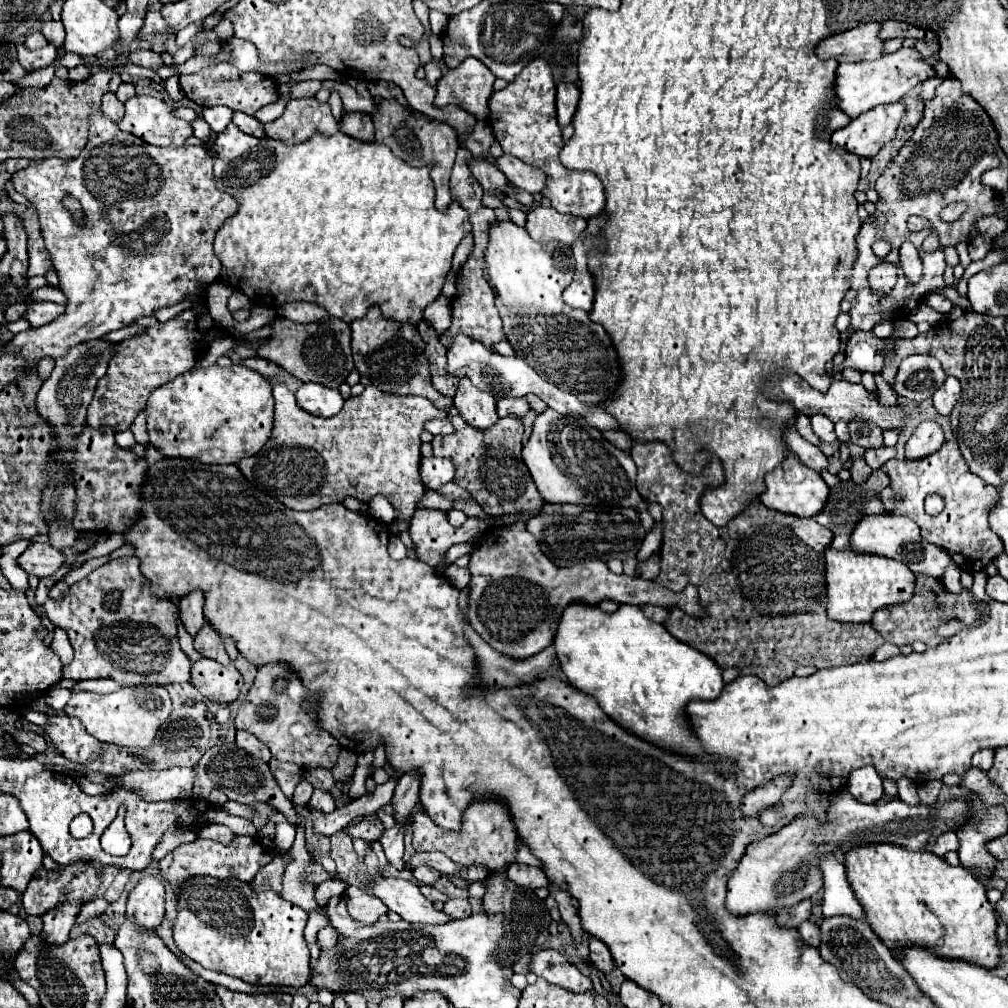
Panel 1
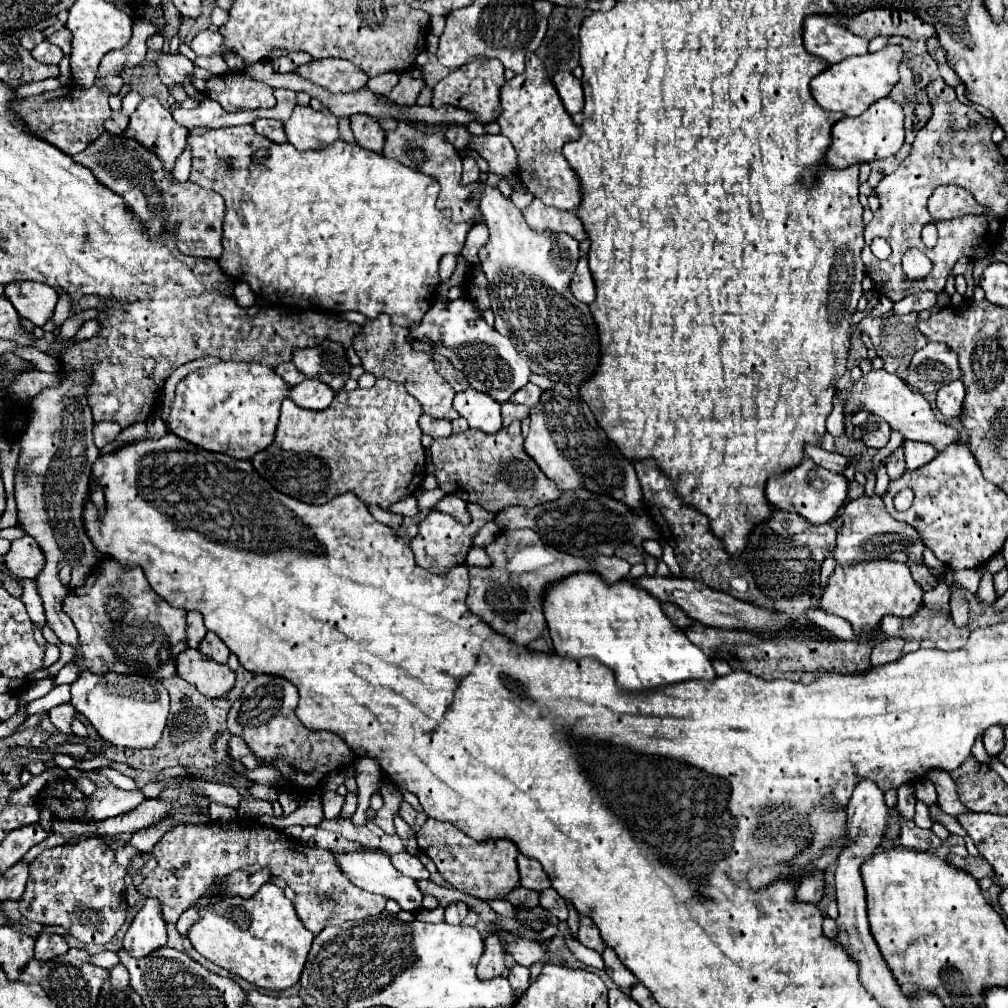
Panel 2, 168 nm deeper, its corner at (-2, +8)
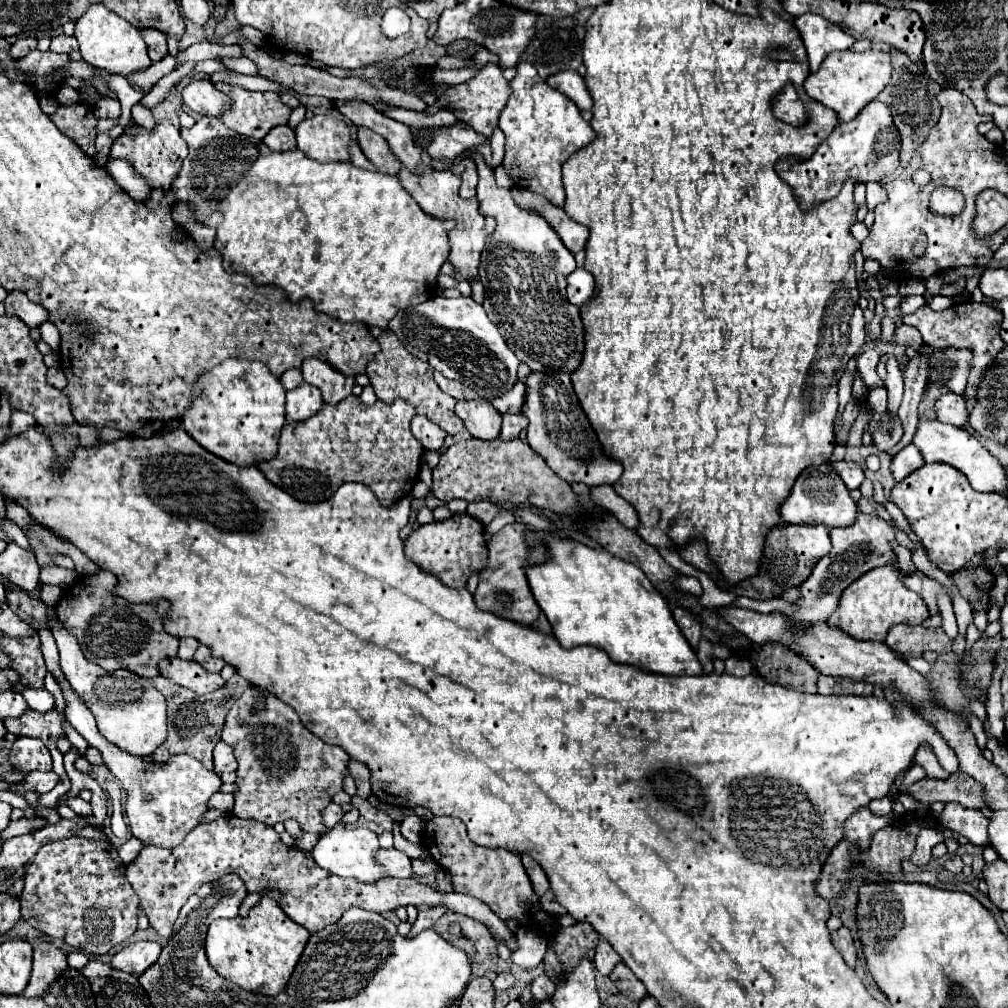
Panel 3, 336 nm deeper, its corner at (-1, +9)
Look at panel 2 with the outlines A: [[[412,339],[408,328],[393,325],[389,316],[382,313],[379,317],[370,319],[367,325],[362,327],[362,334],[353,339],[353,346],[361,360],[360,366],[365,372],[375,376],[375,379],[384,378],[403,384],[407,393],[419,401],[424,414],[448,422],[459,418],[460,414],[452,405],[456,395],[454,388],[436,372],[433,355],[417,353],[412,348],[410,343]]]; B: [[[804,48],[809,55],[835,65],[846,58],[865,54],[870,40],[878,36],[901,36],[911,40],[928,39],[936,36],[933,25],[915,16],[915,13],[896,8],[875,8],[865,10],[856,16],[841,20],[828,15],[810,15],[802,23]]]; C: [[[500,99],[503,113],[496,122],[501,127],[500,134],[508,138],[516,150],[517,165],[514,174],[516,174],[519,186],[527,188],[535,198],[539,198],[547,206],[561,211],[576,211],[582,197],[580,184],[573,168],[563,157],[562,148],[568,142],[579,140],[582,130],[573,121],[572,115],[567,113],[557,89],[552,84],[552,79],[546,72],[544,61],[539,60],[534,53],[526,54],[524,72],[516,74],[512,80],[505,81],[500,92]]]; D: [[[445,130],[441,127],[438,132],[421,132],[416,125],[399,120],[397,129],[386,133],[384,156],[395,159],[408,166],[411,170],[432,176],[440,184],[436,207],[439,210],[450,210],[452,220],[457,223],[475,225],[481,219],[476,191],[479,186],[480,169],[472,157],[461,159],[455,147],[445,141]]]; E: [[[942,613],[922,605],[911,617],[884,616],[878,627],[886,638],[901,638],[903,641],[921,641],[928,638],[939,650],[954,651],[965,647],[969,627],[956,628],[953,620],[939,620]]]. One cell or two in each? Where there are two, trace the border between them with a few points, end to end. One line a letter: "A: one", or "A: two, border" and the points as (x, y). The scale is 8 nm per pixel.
A: one
B: two, border (840, 20), (851, 31), (865, 37), (869, 41)
C: one
D: two, border (462, 159), (460, 180), (464, 184), (477, 182)
E: one

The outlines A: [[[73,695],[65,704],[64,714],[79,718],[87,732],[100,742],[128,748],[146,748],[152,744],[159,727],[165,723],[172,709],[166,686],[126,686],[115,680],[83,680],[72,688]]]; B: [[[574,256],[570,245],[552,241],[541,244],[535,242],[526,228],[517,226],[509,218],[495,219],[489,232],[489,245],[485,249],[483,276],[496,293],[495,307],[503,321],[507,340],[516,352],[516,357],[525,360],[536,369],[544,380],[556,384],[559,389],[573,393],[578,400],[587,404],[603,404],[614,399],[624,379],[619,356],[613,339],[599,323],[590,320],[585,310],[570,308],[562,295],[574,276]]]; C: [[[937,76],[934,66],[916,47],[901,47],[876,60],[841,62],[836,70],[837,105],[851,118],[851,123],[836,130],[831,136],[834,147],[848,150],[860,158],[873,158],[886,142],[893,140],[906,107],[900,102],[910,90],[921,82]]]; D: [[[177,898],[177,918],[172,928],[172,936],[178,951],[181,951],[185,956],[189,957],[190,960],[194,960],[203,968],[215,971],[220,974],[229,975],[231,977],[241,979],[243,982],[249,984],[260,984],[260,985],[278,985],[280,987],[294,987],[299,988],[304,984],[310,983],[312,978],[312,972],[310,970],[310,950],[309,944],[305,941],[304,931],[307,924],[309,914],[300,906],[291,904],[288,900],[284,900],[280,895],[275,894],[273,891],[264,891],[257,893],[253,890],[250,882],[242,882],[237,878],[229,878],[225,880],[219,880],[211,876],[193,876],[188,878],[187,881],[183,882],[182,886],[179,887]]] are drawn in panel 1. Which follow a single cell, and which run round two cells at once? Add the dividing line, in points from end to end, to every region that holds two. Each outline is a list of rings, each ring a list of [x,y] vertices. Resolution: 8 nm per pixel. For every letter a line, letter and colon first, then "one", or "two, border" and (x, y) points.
A: two, border (127, 686), (108, 693), (97, 693), (89, 690), (73, 691)
B: one
C: two, border (899, 101), (874, 105), (851, 119)
D: one

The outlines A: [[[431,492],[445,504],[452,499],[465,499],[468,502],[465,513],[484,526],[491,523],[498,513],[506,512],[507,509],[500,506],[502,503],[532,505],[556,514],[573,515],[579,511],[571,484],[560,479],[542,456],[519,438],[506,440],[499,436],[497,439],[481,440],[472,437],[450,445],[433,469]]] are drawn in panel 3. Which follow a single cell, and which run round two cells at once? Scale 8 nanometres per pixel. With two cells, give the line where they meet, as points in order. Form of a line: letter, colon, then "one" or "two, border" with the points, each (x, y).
A: two, border (468, 504), (476, 500), (490, 500), (499, 505)

